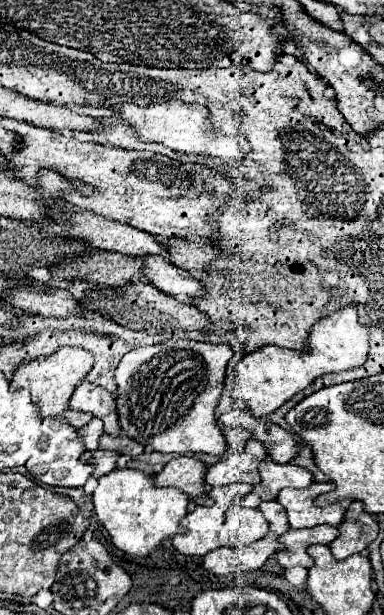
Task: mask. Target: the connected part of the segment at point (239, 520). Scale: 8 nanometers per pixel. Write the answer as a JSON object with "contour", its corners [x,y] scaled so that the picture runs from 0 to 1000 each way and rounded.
{"contour":[[[594,787],[594,790],[552,793],[542,800],[542,810],[552,810],[557,820],[510,823],[500,833],[484,836],[484,842],[474,846],[484,865],[448,875],[453,891],[484,904],[531,904],[547,894],[563,894],[573,888],[604,888],[604,891],[641,888],[677,878],[688,868],[698,868],[698,849],[688,846],[672,826],[635,826],[609,816],[615,810],[646,803],[646,797],[656,797],[651,787]]]}

